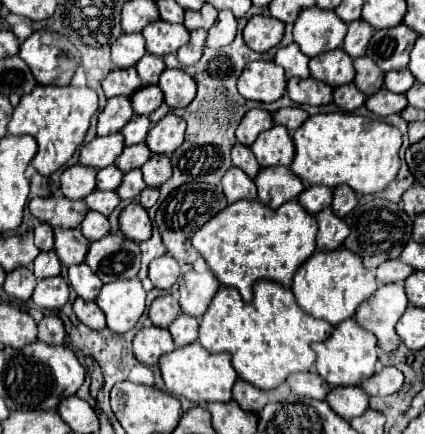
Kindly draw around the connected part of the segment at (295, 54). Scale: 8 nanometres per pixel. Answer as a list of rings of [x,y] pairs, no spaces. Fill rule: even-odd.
[[[290,43],[286,47],[280,47],[274,61],[284,67],[288,79],[290,77],[302,77],[302,79],[308,79],[310,77],[310,69],[308,69],[310,57],[306,57],[296,43]]]

